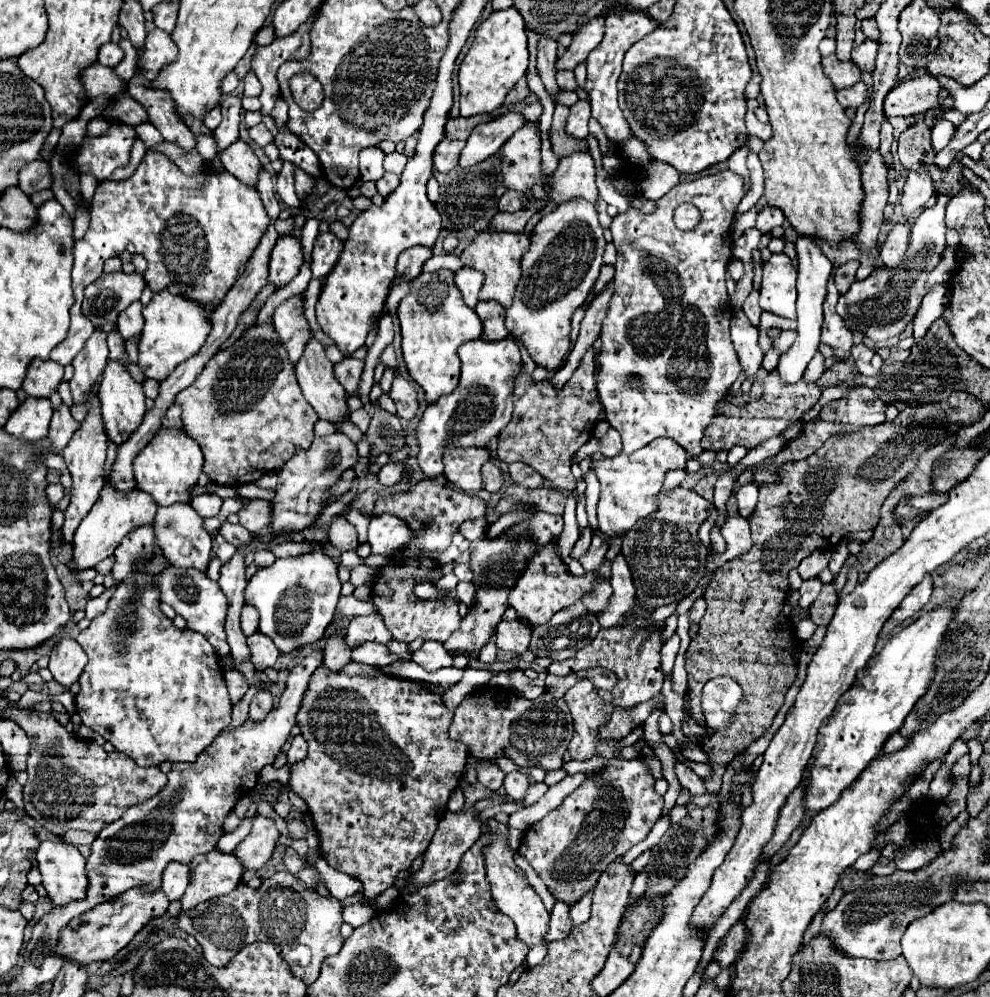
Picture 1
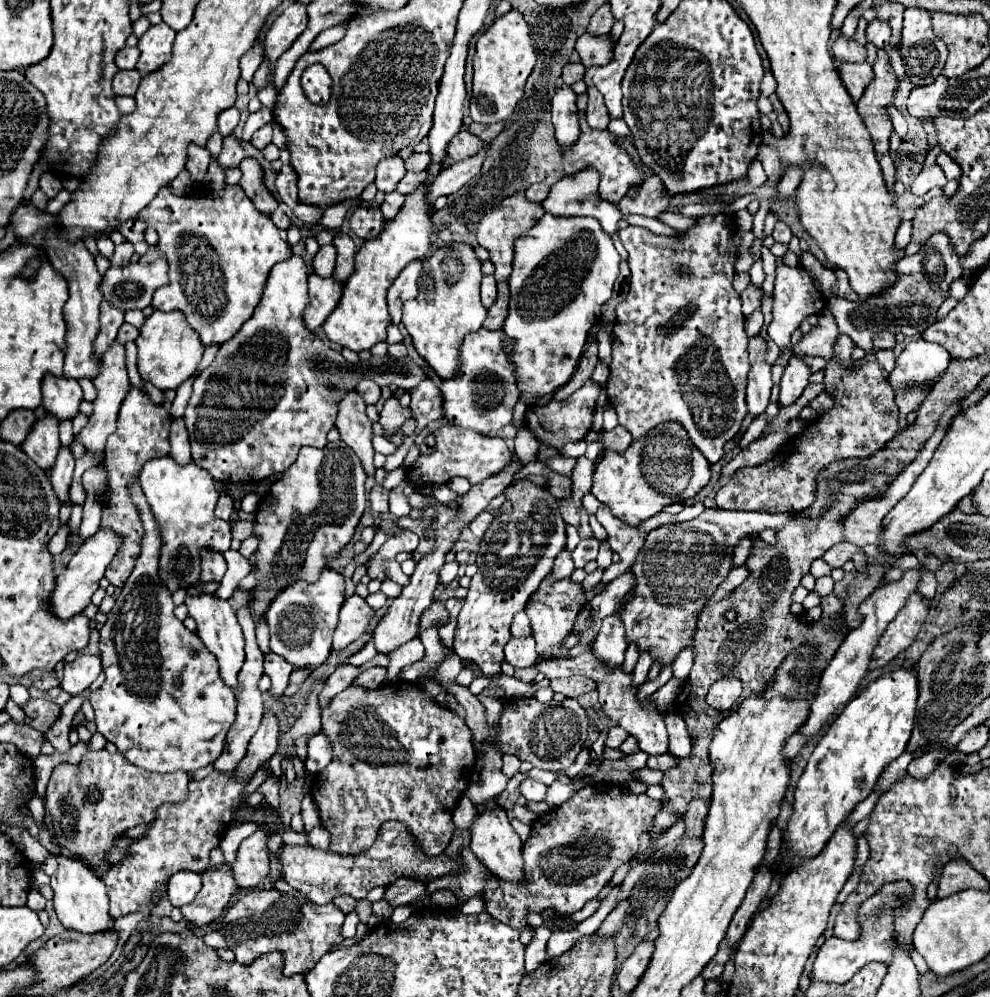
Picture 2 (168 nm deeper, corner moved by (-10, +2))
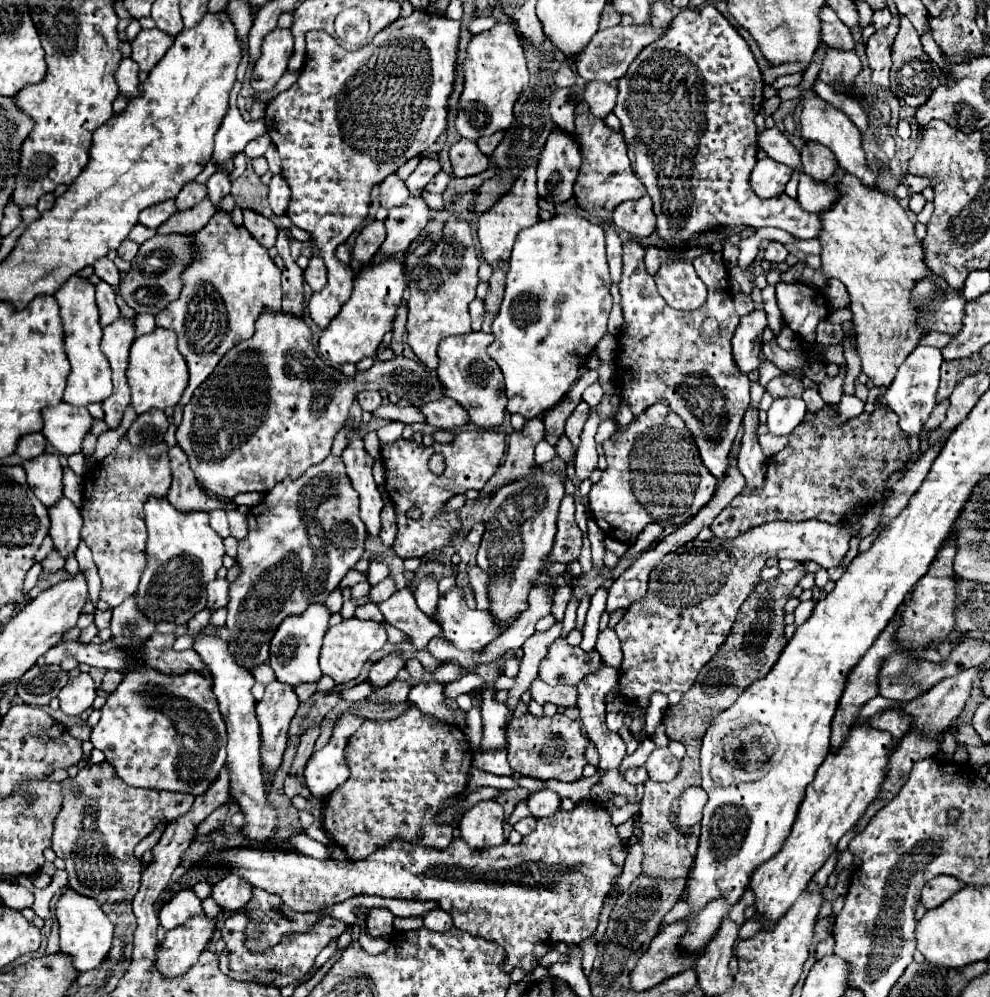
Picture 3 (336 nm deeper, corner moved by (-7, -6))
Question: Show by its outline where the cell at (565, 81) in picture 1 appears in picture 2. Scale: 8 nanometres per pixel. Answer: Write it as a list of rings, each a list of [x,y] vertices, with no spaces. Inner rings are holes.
[[[565,64],[565,68],[563,68],[563,80],[565,80],[565,84],[573,84],[573,82],[579,82],[579,80],[583,80],[583,74],[585,74],[585,66],[583,64]]]

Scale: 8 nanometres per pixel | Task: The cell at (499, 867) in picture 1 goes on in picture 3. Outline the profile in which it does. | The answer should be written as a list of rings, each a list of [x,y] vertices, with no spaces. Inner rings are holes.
[[[488,800],[470,808],[460,818],[460,838],[470,848],[494,848],[506,842],[504,838],[504,810],[498,802]]]

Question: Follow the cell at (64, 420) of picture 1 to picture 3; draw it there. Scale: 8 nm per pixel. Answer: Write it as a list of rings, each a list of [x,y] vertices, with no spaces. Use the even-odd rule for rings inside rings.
[[[60,496],[60,500],[48,508],[50,512],[50,536],[54,540],[56,550],[66,558],[72,554],[80,542],[80,528],[82,528],[82,516],[78,506],[74,506],[72,500],[66,496]]]

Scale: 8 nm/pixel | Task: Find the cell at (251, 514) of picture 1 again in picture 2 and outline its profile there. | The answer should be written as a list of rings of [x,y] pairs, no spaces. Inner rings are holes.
[[[251,514],[251,518],[249,518],[249,520],[245,520],[245,522],[237,520],[237,522],[231,526],[233,538],[235,538],[235,540],[239,540],[239,542],[243,542],[245,538],[249,538],[249,536],[251,536],[251,522],[253,522],[253,514]]]

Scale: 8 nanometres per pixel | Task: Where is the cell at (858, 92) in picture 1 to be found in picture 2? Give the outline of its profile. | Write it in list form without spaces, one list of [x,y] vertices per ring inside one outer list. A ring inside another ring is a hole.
[[[839,62],[837,70],[839,70],[839,78],[843,80],[843,86],[847,88],[849,96],[853,100],[859,100],[859,96],[863,96],[867,84],[873,78],[873,68],[867,62],[861,62],[861,64]]]

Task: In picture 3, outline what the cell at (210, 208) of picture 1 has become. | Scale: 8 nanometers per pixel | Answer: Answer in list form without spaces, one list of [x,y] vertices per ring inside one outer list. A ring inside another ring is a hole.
[[[224,210],[216,212],[204,228],[196,232],[188,232],[184,236],[192,240],[194,260],[192,264],[188,264],[188,270],[184,270],[182,294],[178,300],[168,304],[164,312],[156,314],[156,326],[172,328],[178,334],[178,350],[184,354],[190,368],[190,384],[182,394],[182,400],[180,400],[182,406],[188,404],[192,392],[212,374],[220,358],[238,342],[254,334],[254,322],[260,316],[262,308],[268,306],[272,310],[280,310],[280,300],[282,300],[282,286],[280,286],[282,270],[270,258],[268,248],[258,244],[256,238],[248,230],[244,230],[244,226],[234,224],[230,212],[224,212]]]

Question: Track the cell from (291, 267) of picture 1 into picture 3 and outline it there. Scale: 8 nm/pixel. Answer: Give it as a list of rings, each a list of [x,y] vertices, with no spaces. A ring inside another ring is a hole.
[[[264,308],[264,312],[260,314],[260,318],[256,320],[256,332],[250,340],[244,340],[240,344],[236,344],[230,352],[226,352],[220,360],[220,364],[216,366],[216,370],[212,372],[212,376],[208,376],[208,380],[204,380],[204,384],[200,384],[196,388],[196,392],[192,394],[192,400],[184,406],[184,418],[182,418],[182,424],[178,426],[178,432],[176,432],[176,440],[178,440],[178,446],[188,454],[190,458],[190,468],[198,480],[198,484],[212,496],[218,496],[218,498],[228,498],[232,500],[236,494],[240,492],[268,492],[272,486],[276,486],[278,482],[282,482],[284,478],[298,478],[300,474],[304,474],[310,466],[314,464],[320,464],[328,454],[330,454],[330,448],[332,448],[332,440],[336,436],[336,432],[344,426],[344,420],[348,418],[348,410],[352,406],[352,402],[356,400],[356,394],[362,392],[362,390],[386,390],[388,394],[394,392],[398,394],[400,398],[408,400],[412,406],[422,406],[426,402],[432,402],[432,400],[438,400],[442,398],[442,388],[440,388],[440,380],[436,376],[436,372],[428,370],[424,364],[420,362],[414,362],[410,358],[404,358],[404,356],[396,356],[394,360],[374,360],[372,368],[370,370],[364,370],[364,372],[356,372],[354,376],[346,376],[344,372],[328,366],[314,350],[314,344],[312,344],[312,332],[308,328],[308,324],[300,318],[300,316],[292,316],[292,312],[272,312],[270,308]]]

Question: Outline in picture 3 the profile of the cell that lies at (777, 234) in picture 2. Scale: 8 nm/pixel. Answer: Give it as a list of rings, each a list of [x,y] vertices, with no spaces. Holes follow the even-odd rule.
[[[770,242],[766,252],[764,252],[764,258],[768,262],[784,262],[786,256],[788,256],[788,250],[780,242]]]

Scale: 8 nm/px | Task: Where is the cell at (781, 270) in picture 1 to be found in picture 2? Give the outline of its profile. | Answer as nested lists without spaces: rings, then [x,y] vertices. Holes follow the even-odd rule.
[[[777,266],[777,278],[775,278],[775,292],[773,292],[773,322],[767,328],[769,338],[781,348],[791,346],[789,338],[793,330],[801,326],[801,322],[811,316],[819,314],[825,308],[825,298],[821,292],[817,292],[811,276],[803,268],[789,268],[789,266]]]

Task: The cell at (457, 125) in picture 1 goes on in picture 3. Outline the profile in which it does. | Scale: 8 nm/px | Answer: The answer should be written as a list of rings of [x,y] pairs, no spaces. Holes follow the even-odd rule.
[[[498,131],[496,134],[492,134],[492,136],[482,136],[480,140],[476,140],[476,144],[478,144],[478,148],[486,154],[486,156],[490,156],[492,152],[494,152],[494,148],[500,144],[500,140],[504,137],[503,131]]]

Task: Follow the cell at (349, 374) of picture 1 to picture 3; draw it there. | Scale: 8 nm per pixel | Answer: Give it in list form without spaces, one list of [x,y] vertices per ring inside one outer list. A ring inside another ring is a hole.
[[[360,392],[358,402],[360,402],[362,410],[374,412],[382,404],[382,396],[380,396],[380,392]]]

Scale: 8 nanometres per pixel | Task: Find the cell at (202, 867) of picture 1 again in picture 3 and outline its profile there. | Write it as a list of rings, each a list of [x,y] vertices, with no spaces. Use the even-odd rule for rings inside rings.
[[[206,914],[192,916],[188,924],[166,932],[166,938],[158,948],[158,970],[168,978],[188,972],[188,968],[196,964],[200,952],[210,944],[214,932],[216,920]]]

